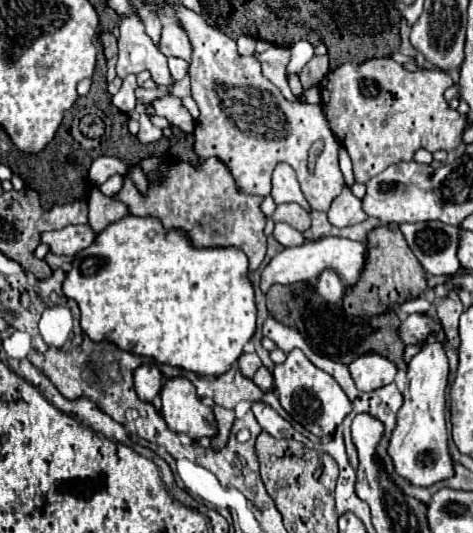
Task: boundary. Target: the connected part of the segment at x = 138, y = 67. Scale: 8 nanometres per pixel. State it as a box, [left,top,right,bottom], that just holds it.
[116,17,172,87]

